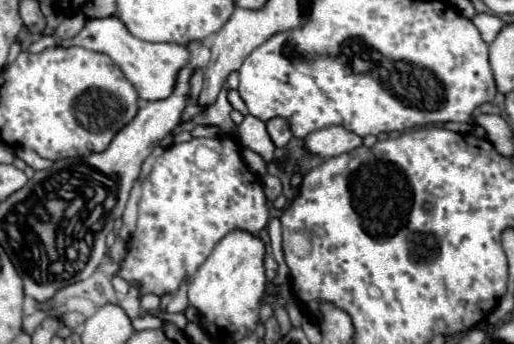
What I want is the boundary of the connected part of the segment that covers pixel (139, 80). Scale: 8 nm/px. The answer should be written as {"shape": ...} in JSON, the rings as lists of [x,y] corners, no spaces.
{"shape":[[[103,17],[103,19],[87,19],[85,27],[67,41],[67,45],[79,45],[91,51],[105,53],[113,59],[113,63],[123,71],[123,75],[131,81],[131,85],[137,89],[139,97],[145,101],[157,101],[171,95],[171,89],[175,87],[175,73],[189,61],[189,51],[183,45],[177,43],[149,43],[133,37],[125,23],[117,17]]]}

